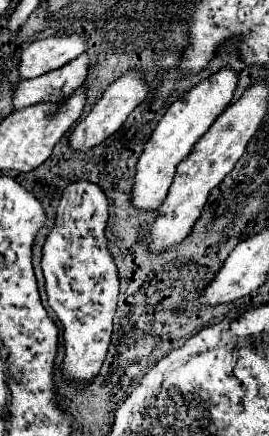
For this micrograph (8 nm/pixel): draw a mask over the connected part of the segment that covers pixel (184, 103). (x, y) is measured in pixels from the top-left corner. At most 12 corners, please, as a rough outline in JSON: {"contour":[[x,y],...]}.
{"contour":[[223,69],[167,109],[137,161],[131,205],[155,211],[175,167],[225,111]]}

